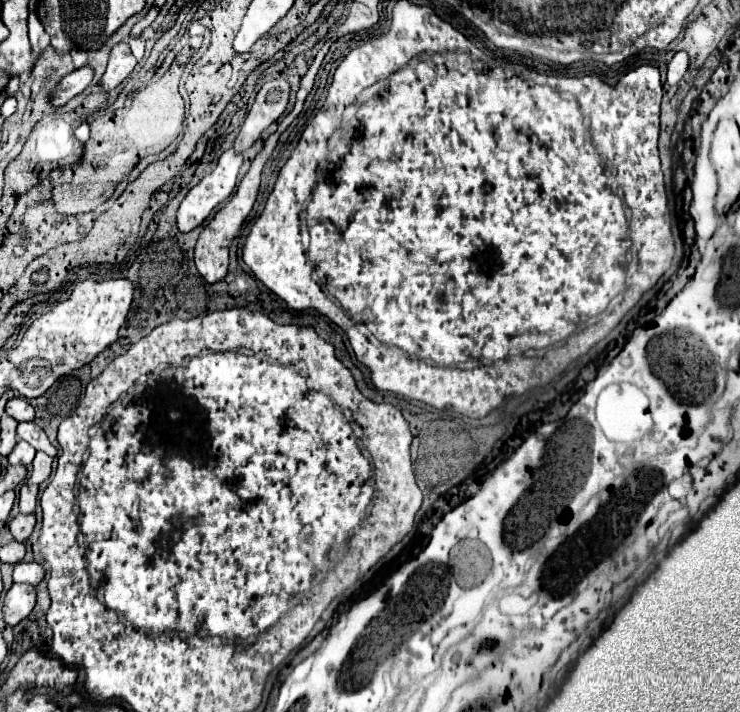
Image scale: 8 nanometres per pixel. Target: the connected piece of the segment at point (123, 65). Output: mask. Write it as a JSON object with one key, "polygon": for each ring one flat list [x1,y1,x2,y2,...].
{"polygon":[[121,42,117,44,115,48,111,48,111,54,109,54,109,64,107,64,107,70,99,82,101,90,103,92,111,92,113,88,117,88,135,68,137,60,135,56,131,54,129,50,129,44]]}

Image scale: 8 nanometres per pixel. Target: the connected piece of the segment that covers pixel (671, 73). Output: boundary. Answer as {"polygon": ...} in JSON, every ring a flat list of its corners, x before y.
{"polygon":[[677,52,677,54,671,58,671,62,667,64,667,82,669,82,671,86,677,84,677,82,685,76,687,68,689,68,689,56,687,56,685,52]]}

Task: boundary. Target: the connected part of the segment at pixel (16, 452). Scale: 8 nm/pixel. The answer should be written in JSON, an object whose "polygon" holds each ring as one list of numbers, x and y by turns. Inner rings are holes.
{"polygon":[[17,442,17,446,13,448,13,452,9,454,9,464,13,464,13,466,17,466,17,464,23,464,23,466,29,466,31,462,33,462,33,456,35,456,35,450,33,450,33,446,31,444,27,444,27,442]]}

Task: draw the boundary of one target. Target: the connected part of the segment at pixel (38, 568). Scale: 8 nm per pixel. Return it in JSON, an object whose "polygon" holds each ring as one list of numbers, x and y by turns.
{"polygon":[[19,562,15,564,15,570,13,570,13,580,15,582,25,582,25,584,31,584,31,586,37,586,41,580,45,578,45,570,41,564,37,562]]}

